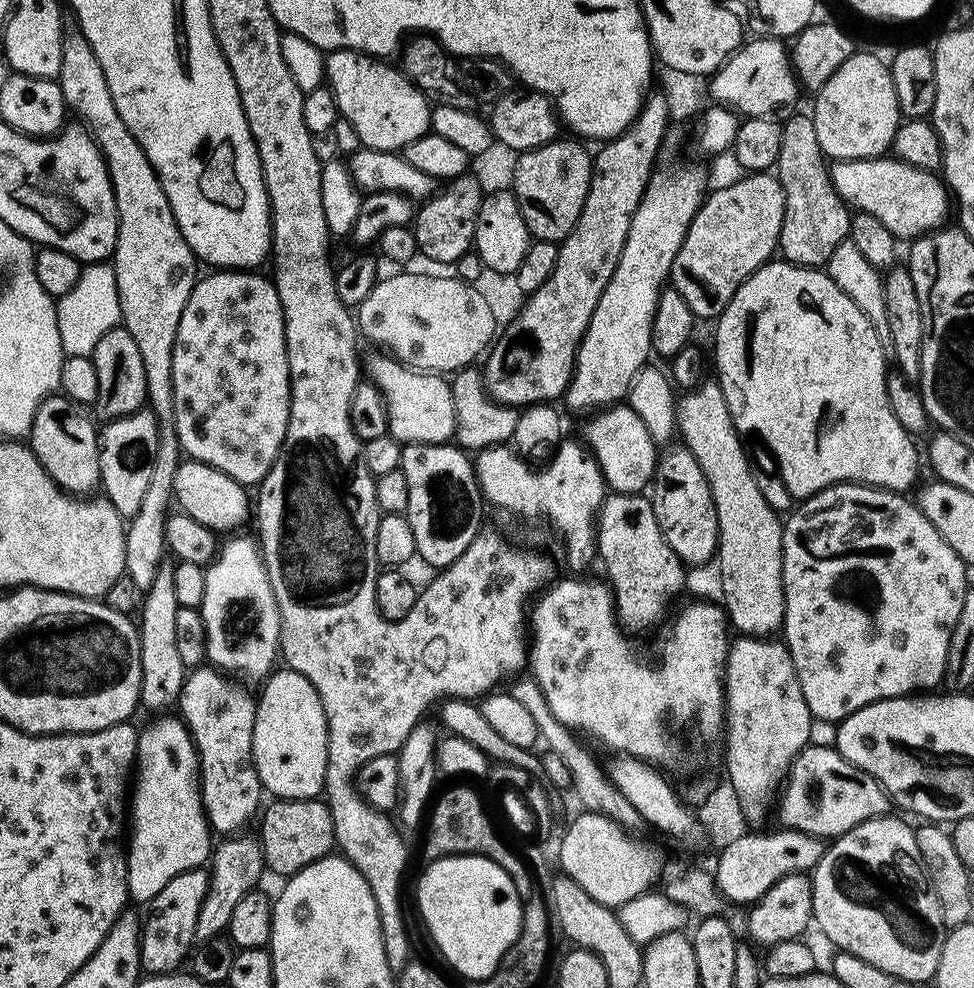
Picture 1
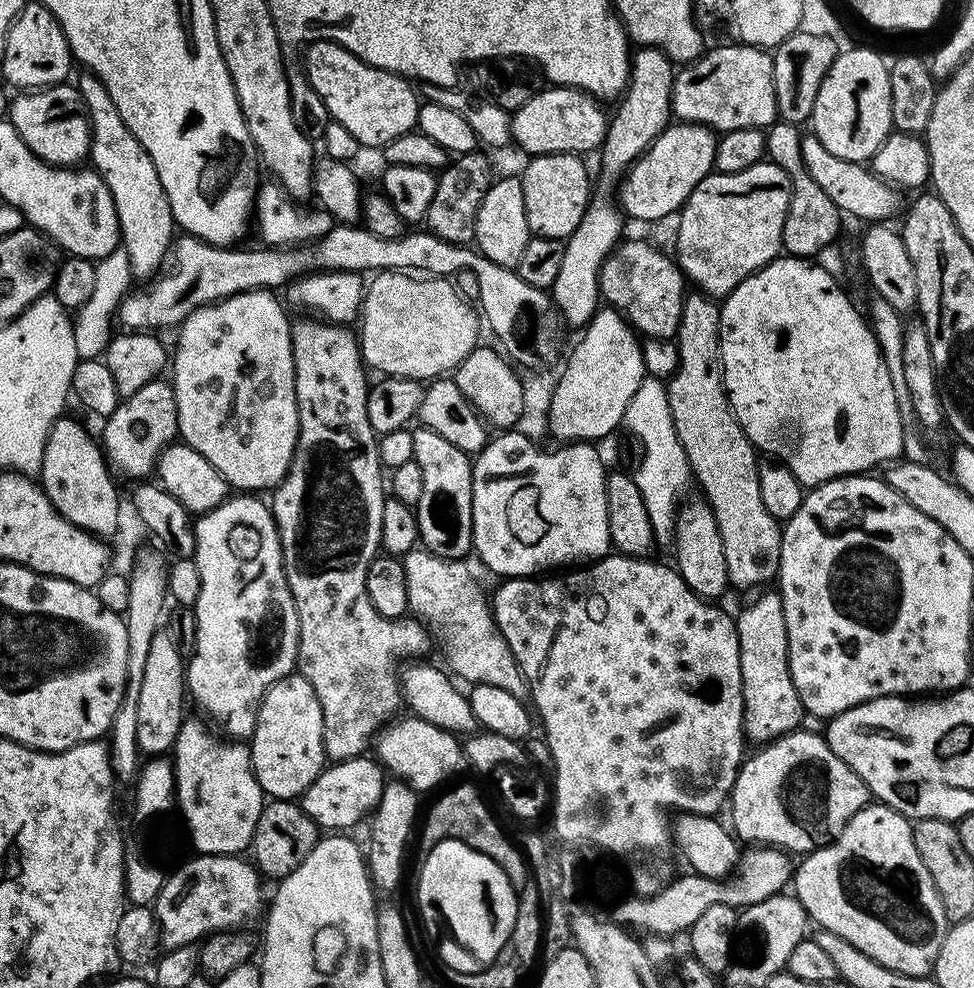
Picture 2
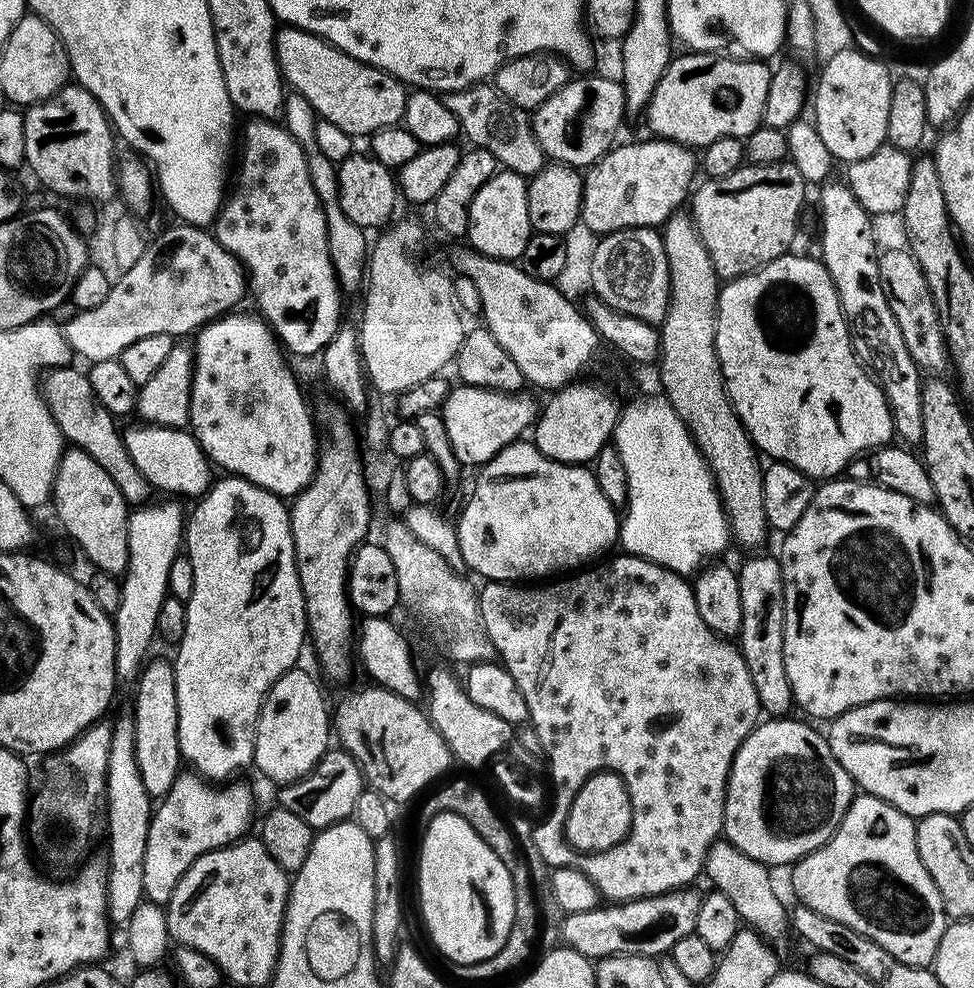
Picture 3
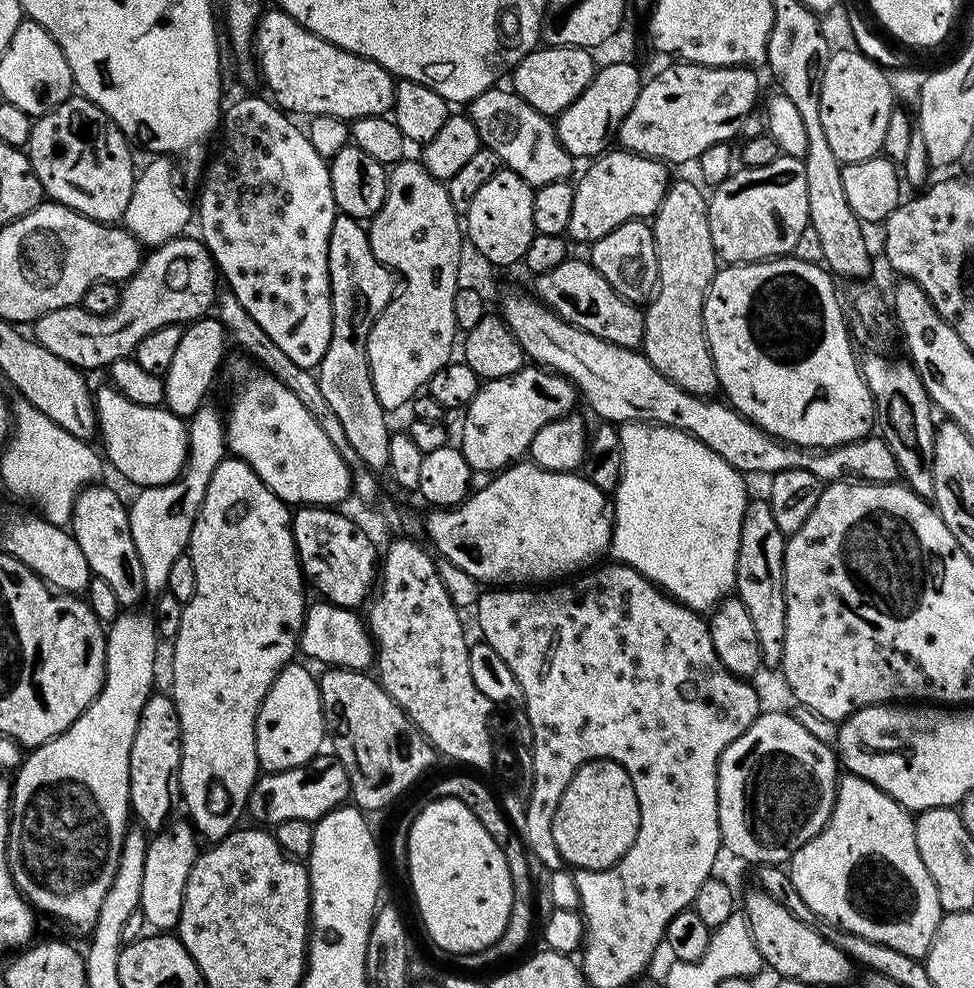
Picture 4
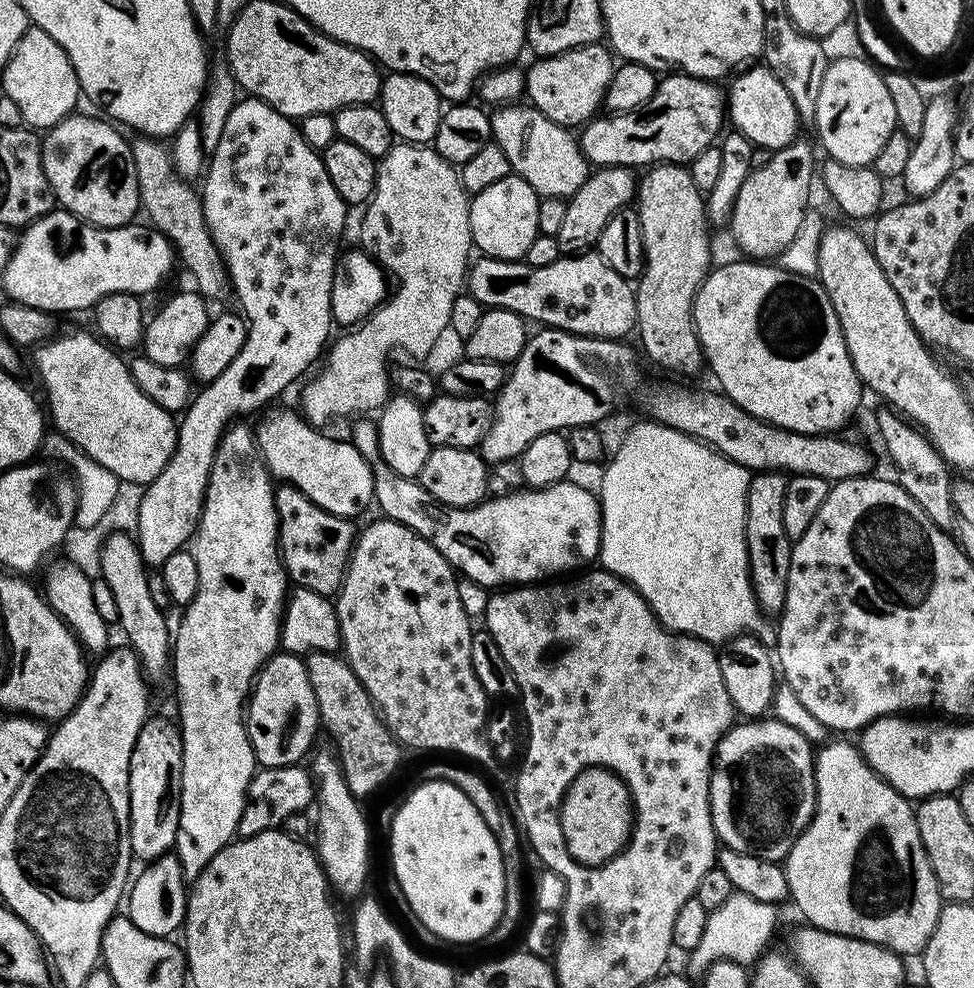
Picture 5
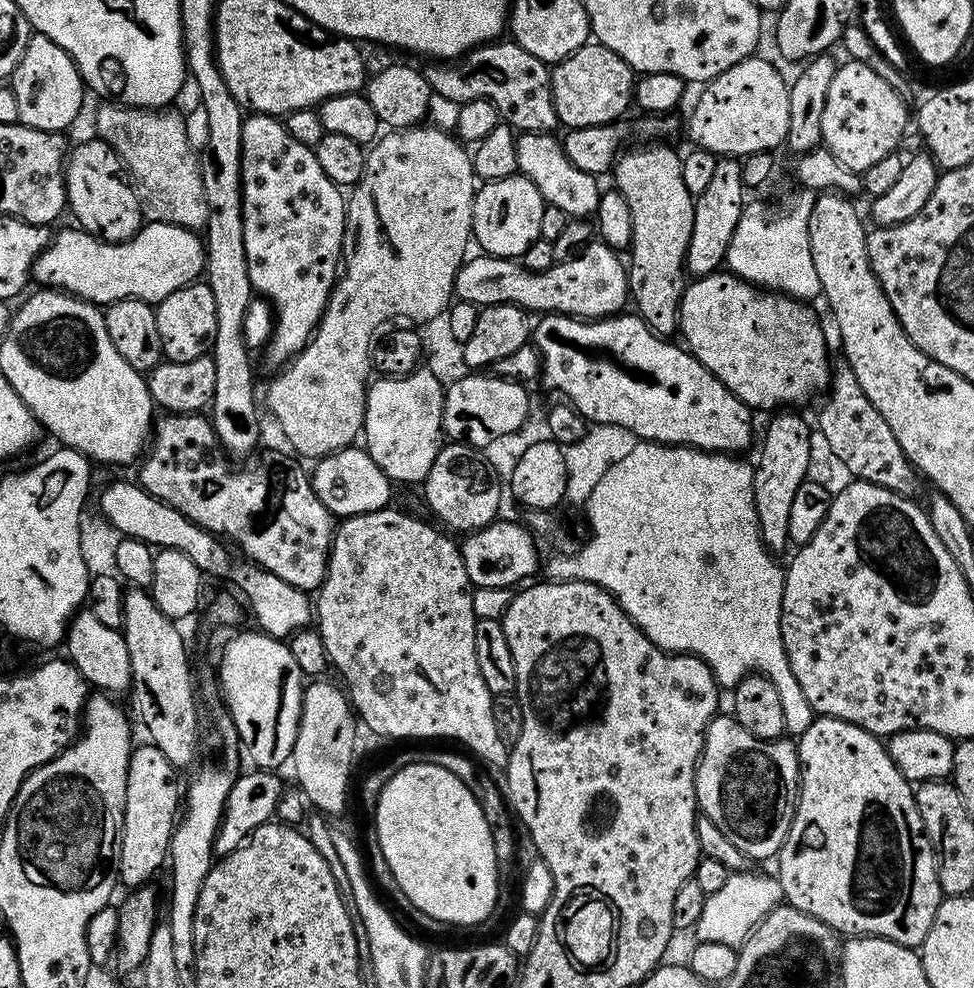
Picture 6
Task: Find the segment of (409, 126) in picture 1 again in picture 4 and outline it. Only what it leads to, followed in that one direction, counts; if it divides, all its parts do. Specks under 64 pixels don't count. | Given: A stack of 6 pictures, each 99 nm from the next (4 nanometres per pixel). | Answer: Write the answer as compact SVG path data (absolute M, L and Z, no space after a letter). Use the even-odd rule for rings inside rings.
M279 10L271 11L265 11L256 25L254 56L258 61L259 75L272 91L271 99L285 113L305 112L305 117L308 118L330 114L334 118L342 118L349 122L371 116L388 116L391 113L397 86L391 72L378 66L378 62L367 60L365 56L347 52L326 42L322 37L306 30L294 18L290 18L290 14Z

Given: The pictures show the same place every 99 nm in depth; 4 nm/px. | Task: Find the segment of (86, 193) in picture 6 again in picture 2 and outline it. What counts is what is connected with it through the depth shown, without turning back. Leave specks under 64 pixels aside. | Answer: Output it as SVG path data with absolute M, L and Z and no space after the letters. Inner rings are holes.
M65 82L54 84L50 88L37 88L35 90L24 90L11 97L8 106L7 119L14 126L17 136L30 146L30 150L40 160L48 164L54 164L57 168L71 169L72 164L80 164L89 159L92 151L92 127L88 124L88 113L84 110L84 100L76 86Z

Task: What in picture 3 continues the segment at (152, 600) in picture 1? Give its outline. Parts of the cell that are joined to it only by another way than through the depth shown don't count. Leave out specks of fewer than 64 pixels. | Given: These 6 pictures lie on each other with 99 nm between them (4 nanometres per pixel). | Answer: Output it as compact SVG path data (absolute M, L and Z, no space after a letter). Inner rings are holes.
M154 660L145 663L135 683L136 705L131 705L130 711L134 718L134 748L142 784L146 786L149 796L163 798L182 771L178 742L178 694L175 667L169 661L167 664L164 660Z

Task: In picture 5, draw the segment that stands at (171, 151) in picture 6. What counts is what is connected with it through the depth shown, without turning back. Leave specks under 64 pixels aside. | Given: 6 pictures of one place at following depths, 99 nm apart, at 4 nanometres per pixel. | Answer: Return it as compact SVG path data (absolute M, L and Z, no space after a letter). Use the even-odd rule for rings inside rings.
M136 138L131 141L134 170L138 174L143 211L145 213L148 211L147 219L151 227L172 243L179 263L181 260L188 267L189 274L196 279L195 291L209 302L221 300L224 306L231 305L234 300L232 284L228 272L224 269L224 260L220 256L218 246L206 226L201 193L197 189L195 192L189 181L181 180L176 175L171 151L160 144L163 143L156 138Z

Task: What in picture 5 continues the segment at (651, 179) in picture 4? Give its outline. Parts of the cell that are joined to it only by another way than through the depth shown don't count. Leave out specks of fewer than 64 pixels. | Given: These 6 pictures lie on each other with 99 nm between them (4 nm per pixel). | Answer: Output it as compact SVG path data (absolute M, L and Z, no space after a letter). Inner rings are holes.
M618 166L593 171L583 186L569 197L565 220L555 236L561 253L572 254L593 247L611 217L633 201L637 188L638 184L631 169Z

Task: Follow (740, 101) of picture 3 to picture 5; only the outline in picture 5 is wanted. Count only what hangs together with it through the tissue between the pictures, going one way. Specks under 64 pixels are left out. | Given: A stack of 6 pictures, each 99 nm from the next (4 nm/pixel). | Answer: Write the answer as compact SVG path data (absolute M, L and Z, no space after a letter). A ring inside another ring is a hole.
M668 74L640 108L616 115L600 114L583 125L578 136L580 148L589 165L600 168L621 166L636 170L639 164L687 166L702 150L717 143L722 132L720 127L726 124L726 92L720 86L696 76Z

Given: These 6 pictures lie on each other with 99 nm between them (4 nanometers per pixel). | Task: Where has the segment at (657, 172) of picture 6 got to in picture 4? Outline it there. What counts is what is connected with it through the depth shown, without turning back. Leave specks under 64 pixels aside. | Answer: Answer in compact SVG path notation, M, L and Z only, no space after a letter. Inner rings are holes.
M673 179L659 210L650 220L658 254L658 286L656 295L643 309L642 351L650 366L654 366L658 374L670 378L674 386L683 392L708 398L720 387L704 329L704 303L710 282L718 271L718 257L714 250L714 238L710 238L708 196L705 189L693 180Z

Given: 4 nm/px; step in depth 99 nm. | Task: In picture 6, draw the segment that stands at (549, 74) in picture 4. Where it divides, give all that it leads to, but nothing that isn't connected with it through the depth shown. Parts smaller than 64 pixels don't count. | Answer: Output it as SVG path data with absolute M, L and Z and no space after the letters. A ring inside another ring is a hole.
M589 42L565 60L557 60L550 68L552 97L556 119L565 129L589 128L619 121L620 115L634 100L634 73L632 67L614 50L599 42Z

